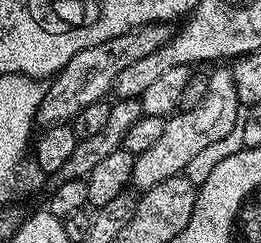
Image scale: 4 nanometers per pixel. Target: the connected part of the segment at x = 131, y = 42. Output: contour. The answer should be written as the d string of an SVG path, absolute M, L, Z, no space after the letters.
M142 27L125 32L123 35L117 35L113 39L104 41L101 44L95 44L94 47L84 48L71 57L71 61L64 65L46 86L43 102L41 102L37 112L36 122L43 127L50 125L59 125L72 122L77 117L79 111L89 107L91 103L104 100L113 90L113 85L118 79L121 71L126 67L131 67L137 59L144 59L151 51L155 51L158 45L164 45L167 40L167 33L164 33L161 27Z

